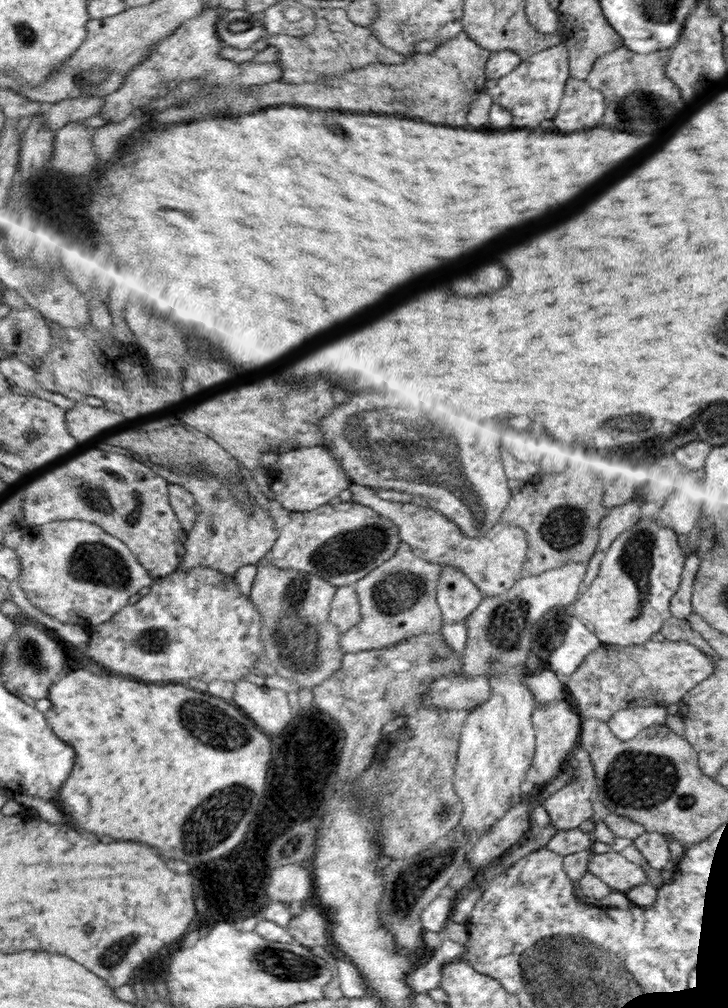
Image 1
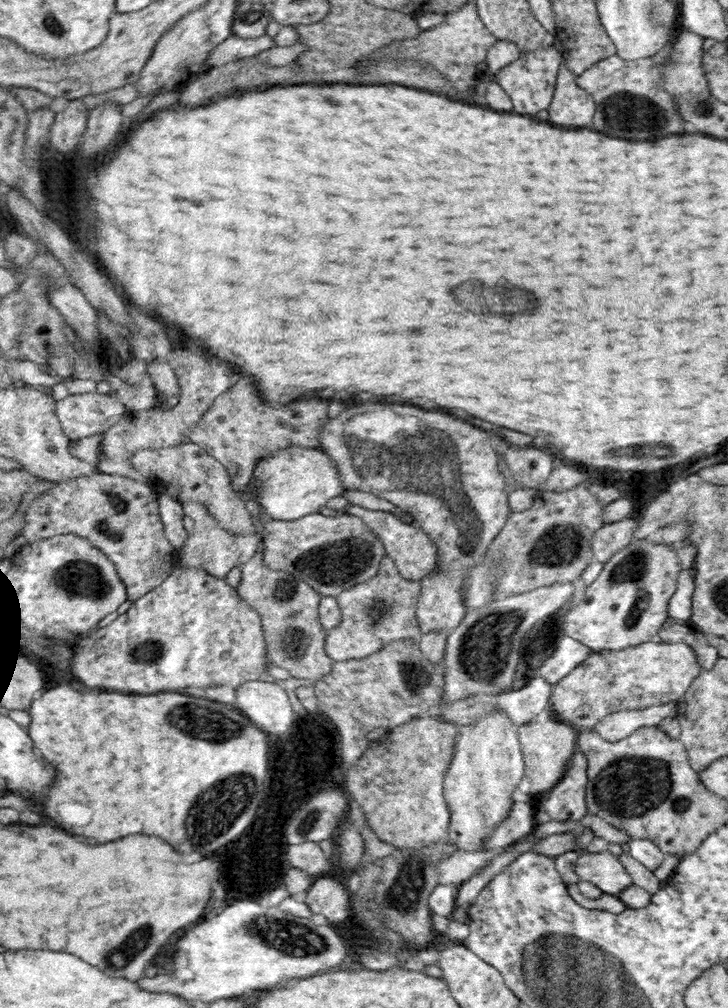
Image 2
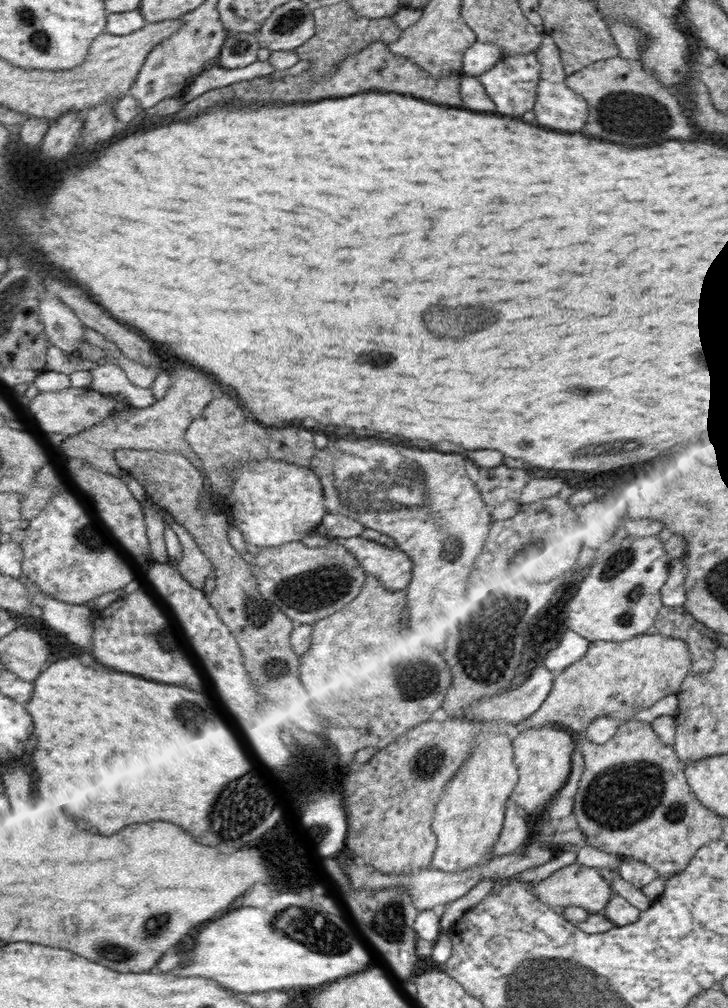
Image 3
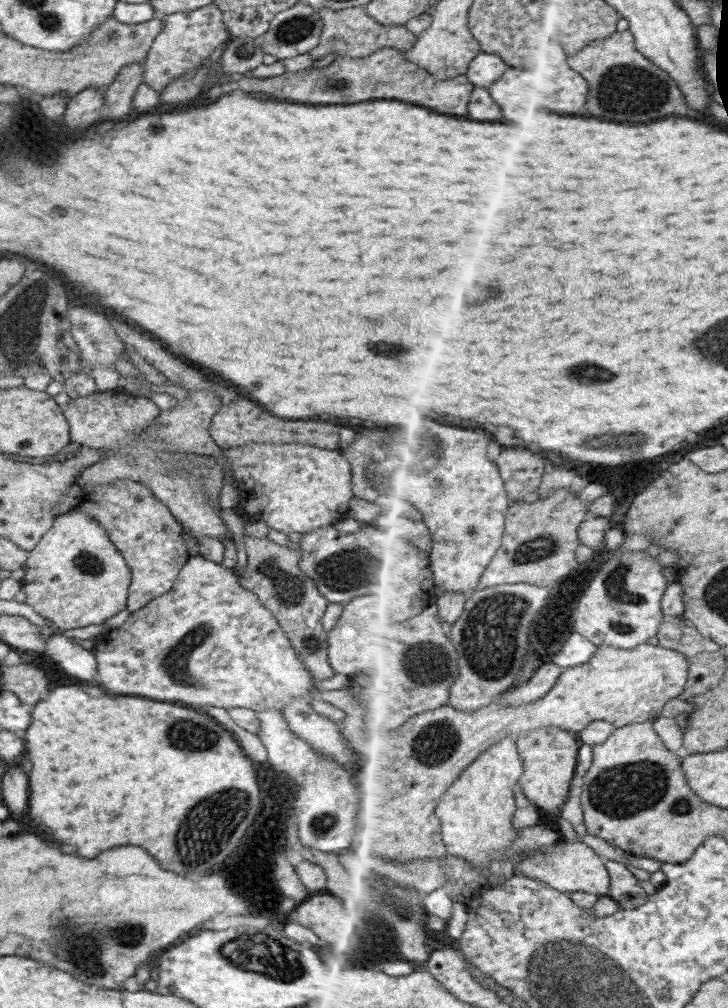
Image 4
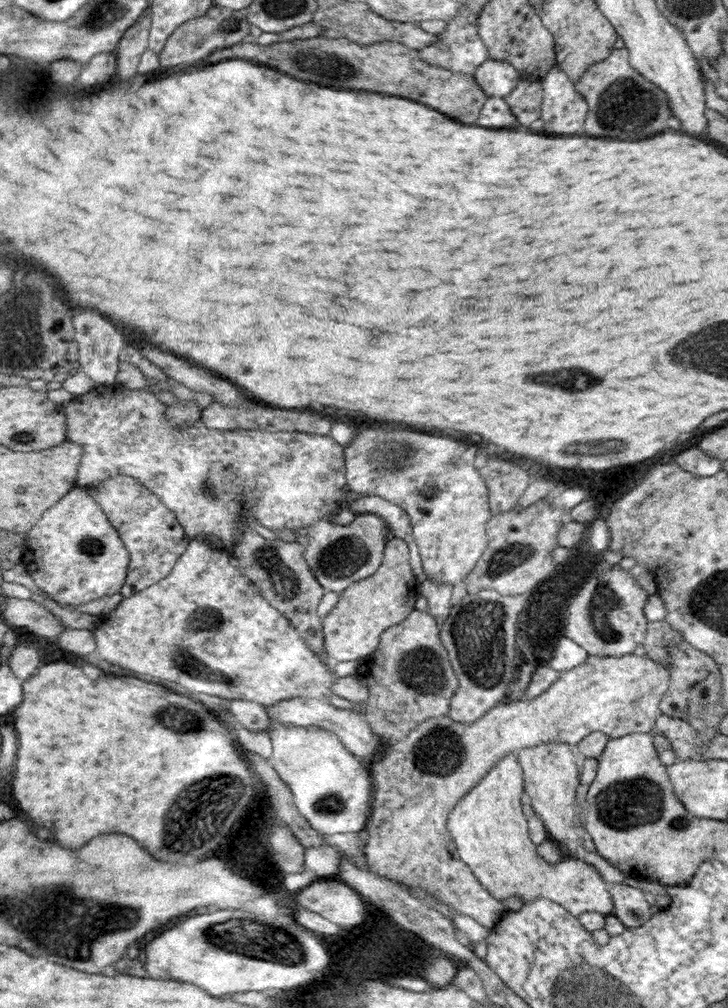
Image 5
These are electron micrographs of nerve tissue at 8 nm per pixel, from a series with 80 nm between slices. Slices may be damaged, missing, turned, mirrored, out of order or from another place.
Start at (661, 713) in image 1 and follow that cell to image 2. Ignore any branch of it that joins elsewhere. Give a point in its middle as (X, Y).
(617, 726)

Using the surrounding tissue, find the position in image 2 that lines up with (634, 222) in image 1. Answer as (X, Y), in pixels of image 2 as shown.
(657, 268)

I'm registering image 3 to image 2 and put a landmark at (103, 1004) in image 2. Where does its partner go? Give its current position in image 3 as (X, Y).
(109, 999)

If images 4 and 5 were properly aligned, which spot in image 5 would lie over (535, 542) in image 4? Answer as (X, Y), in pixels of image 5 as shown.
(520, 545)

